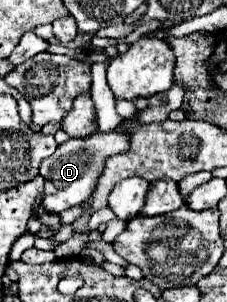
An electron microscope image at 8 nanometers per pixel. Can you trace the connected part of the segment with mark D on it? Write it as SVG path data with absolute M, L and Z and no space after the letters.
M113 128L109 132L93 132L93 136L89 134L85 138L71 138L65 144L61 144L53 156L43 160L39 168L39 174L45 178L45 194L41 206L59 214L75 204L85 202L103 174L107 158L127 152L129 146L131 146L131 132L121 128Z

